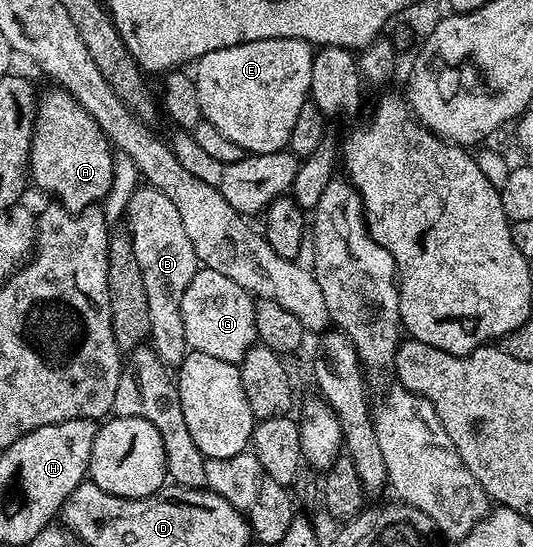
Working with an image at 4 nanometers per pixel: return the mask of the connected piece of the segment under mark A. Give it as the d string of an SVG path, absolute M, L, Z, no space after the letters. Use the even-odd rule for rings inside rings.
M52 87L37 100L35 129L32 131L31 157L29 172L33 184L44 191L52 193L52 197L67 208L68 211L79 213L95 206L96 201L104 198L114 181L114 151L105 131L101 129L94 117L67 90Z

